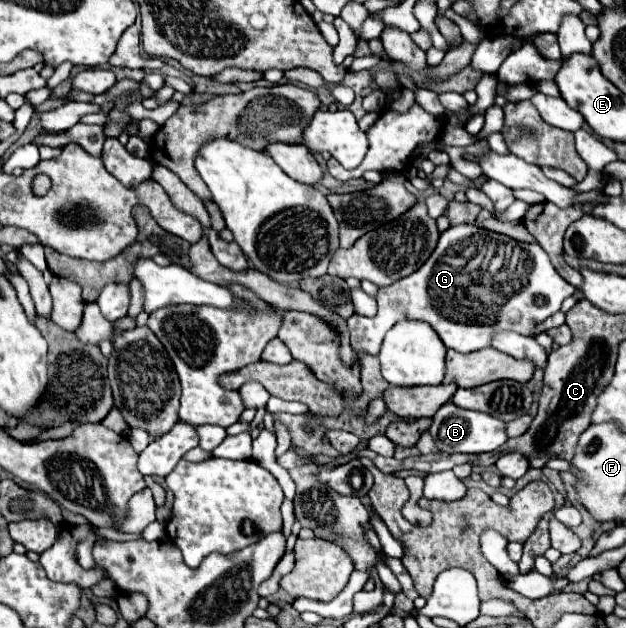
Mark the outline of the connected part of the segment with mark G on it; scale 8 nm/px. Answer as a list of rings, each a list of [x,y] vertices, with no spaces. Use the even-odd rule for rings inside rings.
[[[465,223],[465,225],[449,227],[445,233],[441,233],[437,249],[433,251],[433,255],[427,259],[427,263],[423,267],[419,267],[413,275],[409,275],[389,287],[379,287],[377,297],[375,297],[379,311],[375,317],[353,315],[347,319],[349,331],[351,331],[351,347],[355,351],[377,355],[385,333],[395,323],[405,321],[405,319],[429,323],[447,349],[455,349],[461,353],[471,353],[471,351],[489,347],[491,337],[501,329],[515,331],[521,335],[531,335],[539,323],[543,323],[547,317],[551,317],[553,313],[557,313],[561,309],[561,303],[575,293],[575,287],[569,285],[561,275],[557,275],[557,271],[553,269],[553,265],[549,261],[549,255],[537,243],[531,243],[531,245],[521,243],[521,249],[517,249],[517,247],[519,247],[517,241],[513,241],[511,237],[505,237],[505,235],[499,235],[499,233],[493,233],[493,231],[475,227],[475,225]],[[503,243],[505,243],[505,275],[507,277],[503,281],[503,291],[499,291],[497,279],[491,277],[485,267],[481,267],[481,261],[485,257],[487,247],[503,245]]]

